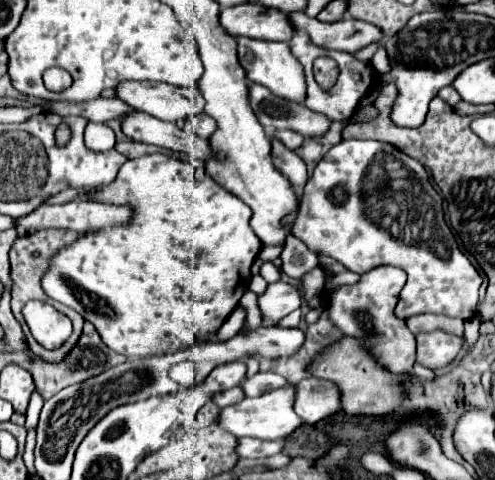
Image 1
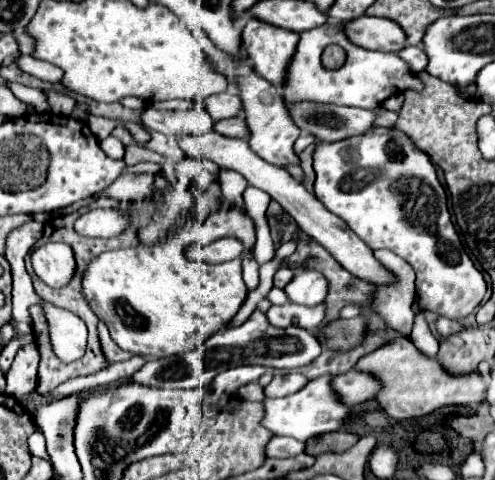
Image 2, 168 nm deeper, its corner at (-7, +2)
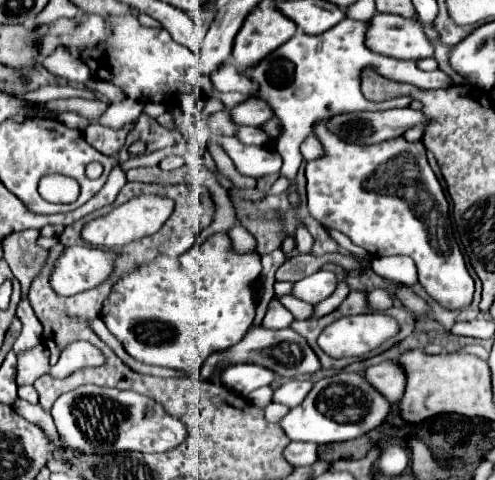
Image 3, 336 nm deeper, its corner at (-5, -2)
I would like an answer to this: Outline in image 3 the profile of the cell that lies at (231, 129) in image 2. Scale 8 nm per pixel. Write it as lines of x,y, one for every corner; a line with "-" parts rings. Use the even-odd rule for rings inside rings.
240,126
238,128
238,140
242,144
266,144
268,142
268,134
260,128
252,128
252,126

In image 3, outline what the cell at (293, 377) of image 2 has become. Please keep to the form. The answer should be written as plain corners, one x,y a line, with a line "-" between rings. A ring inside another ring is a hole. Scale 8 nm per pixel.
294,378
294,380
288,380
288,382
280,384
274,390
272,400
280,402
280,404
286,404
288,408
294,408
294,406
298,406
306,398
306,394
310,392
310,388
312,388
310,380
296,380

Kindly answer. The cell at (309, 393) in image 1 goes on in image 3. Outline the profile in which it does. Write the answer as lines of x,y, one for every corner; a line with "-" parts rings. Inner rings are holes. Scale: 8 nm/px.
392,360
366,368
364,370
364,378
390,404
396,404
400,400
402,392
404,392
404,374
402,374
402,368
396,362
392,362

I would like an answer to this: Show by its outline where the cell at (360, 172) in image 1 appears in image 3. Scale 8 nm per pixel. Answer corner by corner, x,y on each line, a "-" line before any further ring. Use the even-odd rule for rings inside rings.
318,122
314,126
314,134
322,142
322,146
326,146
326,154
322,158
310,160
306,164
308,210
314,214
314,218
326,228
340,230
354,244
366,248
374,258
394,256
394,254
410,256
416,262
420,284
440,306
448,310
468,308
474,296
474,280
468,274
464,256
452,232
448,230
450,228
448,202
444,198
436,174
428,166
424,146
420,142
406,142
404,138
392,138
370,146
346,144
338,140
334,134
330,134
324,122

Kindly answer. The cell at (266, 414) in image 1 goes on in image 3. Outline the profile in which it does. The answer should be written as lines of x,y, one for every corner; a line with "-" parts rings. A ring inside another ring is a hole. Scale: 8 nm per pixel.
340,372
318,380
304,402
292,408
278,424
290,440
330,444
358,438
380,426
390,412
390,404
372,386
366,384
360,372

